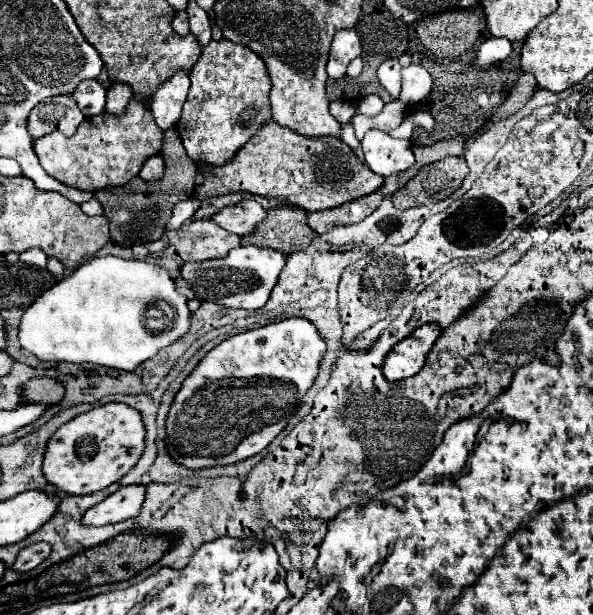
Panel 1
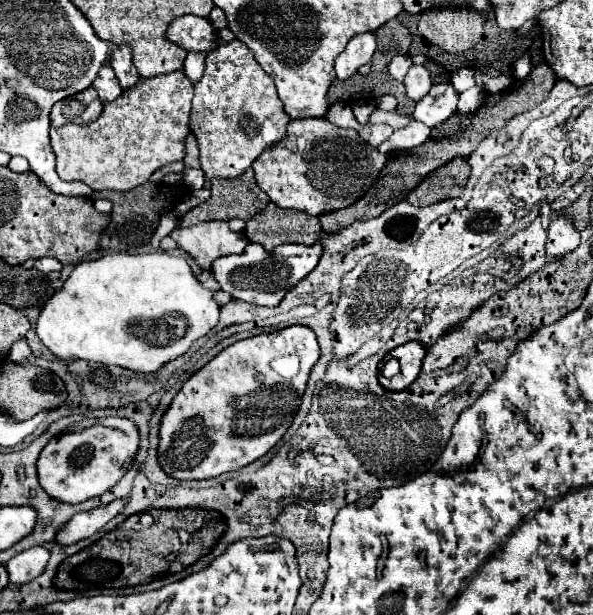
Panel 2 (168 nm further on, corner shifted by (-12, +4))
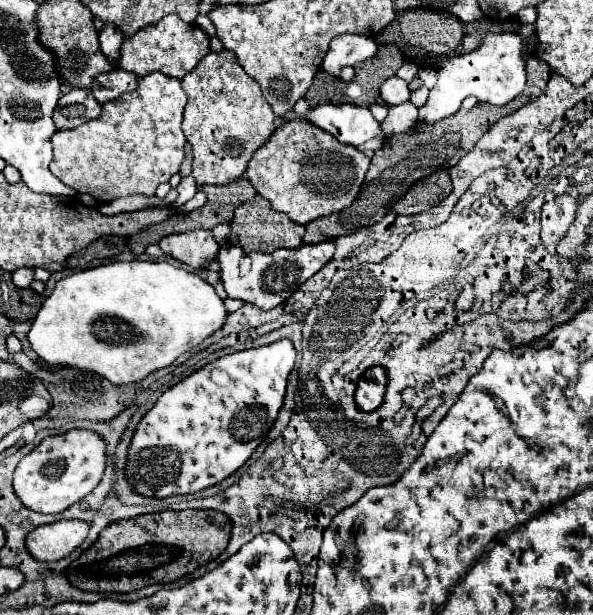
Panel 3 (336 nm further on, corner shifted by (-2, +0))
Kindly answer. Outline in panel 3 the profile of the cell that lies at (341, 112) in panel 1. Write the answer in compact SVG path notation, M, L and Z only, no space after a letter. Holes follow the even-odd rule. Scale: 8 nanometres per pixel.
M410 101L404 105L394 105L394 107L390 107L388 117L380 123L382 133L386 137L402 135L416 123L416 117L418 117L418 109Z

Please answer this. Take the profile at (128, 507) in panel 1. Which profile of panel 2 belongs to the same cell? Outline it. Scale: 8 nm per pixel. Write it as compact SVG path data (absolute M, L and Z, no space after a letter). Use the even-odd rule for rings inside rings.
M120 499L120 501L112 501L108 505L102 505L102 507L96 507L92 511L84 511L84 513L76 513L68 523L66 527L60 527L60 531L56 533L56 543L68 547L68 545L74 545L82 539L88 539L92 537L94 533L98 533L108 521L112 521L116 515L122 513L126 505L126 499Z

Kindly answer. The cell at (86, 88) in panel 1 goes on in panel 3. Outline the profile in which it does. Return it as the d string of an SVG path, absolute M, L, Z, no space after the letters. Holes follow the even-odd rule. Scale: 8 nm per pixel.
M110 71L110 73L100 73L90 91L94 93L94 99L98 103L106 103L106 101L114 101L118 99L124 91L134 91L136 89L136 75L134 73L126 73L126 71Z

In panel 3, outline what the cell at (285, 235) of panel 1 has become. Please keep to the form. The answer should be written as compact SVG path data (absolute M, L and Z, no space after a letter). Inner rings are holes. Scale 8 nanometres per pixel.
M256 195L250 203L244 203L242 207L238 207L238 211L234 211L234 219L230 223L232 233L228 243L242 247L244 251L260 251L260 253L272 253L280 247L284 249L298 249L302 245L302 237L304 237L304 227L294 223L288 215L278 213L270 207L270 203L266 199L262 199L260 195Z

